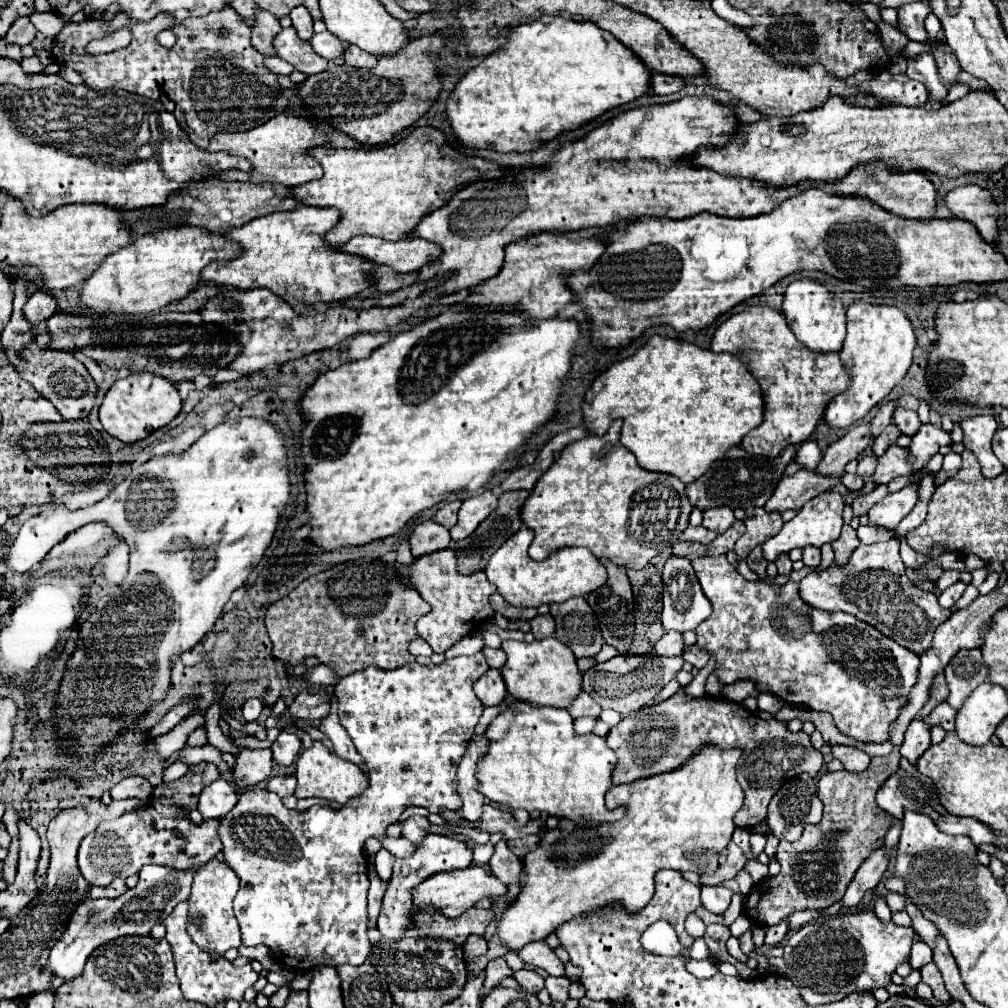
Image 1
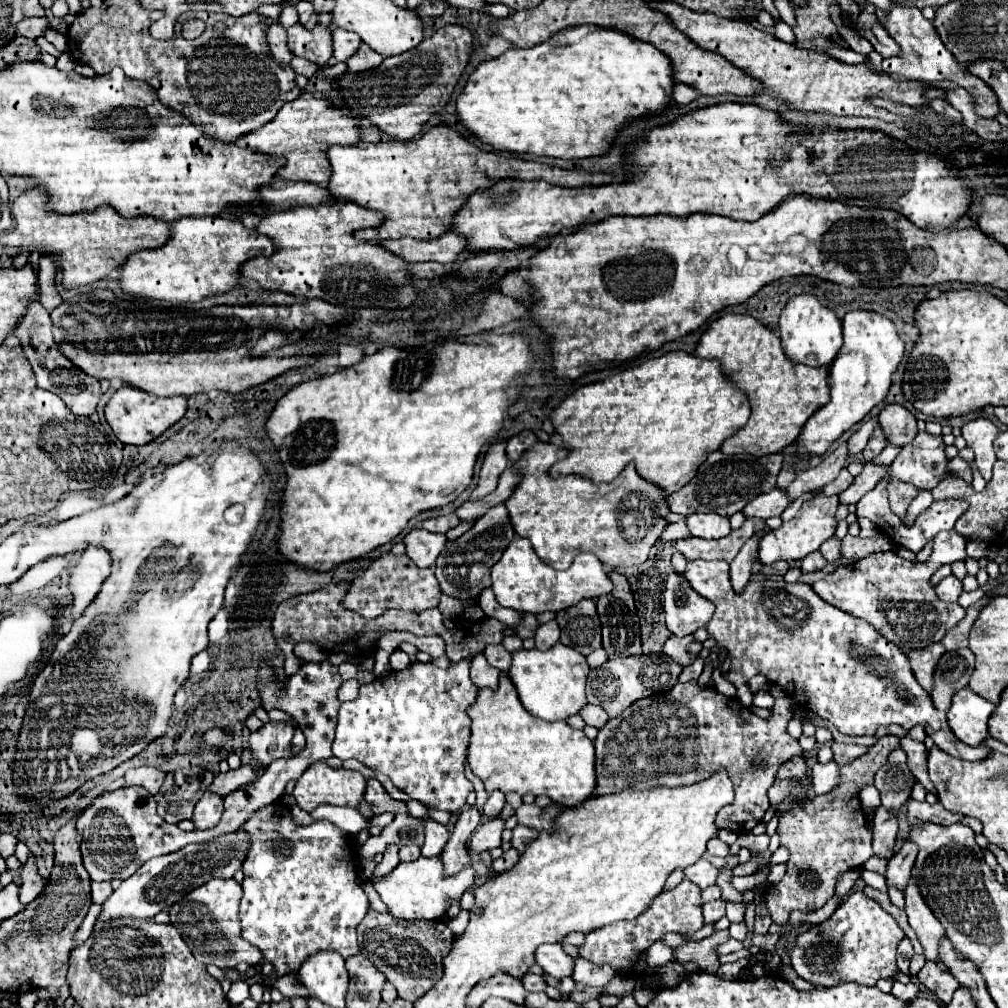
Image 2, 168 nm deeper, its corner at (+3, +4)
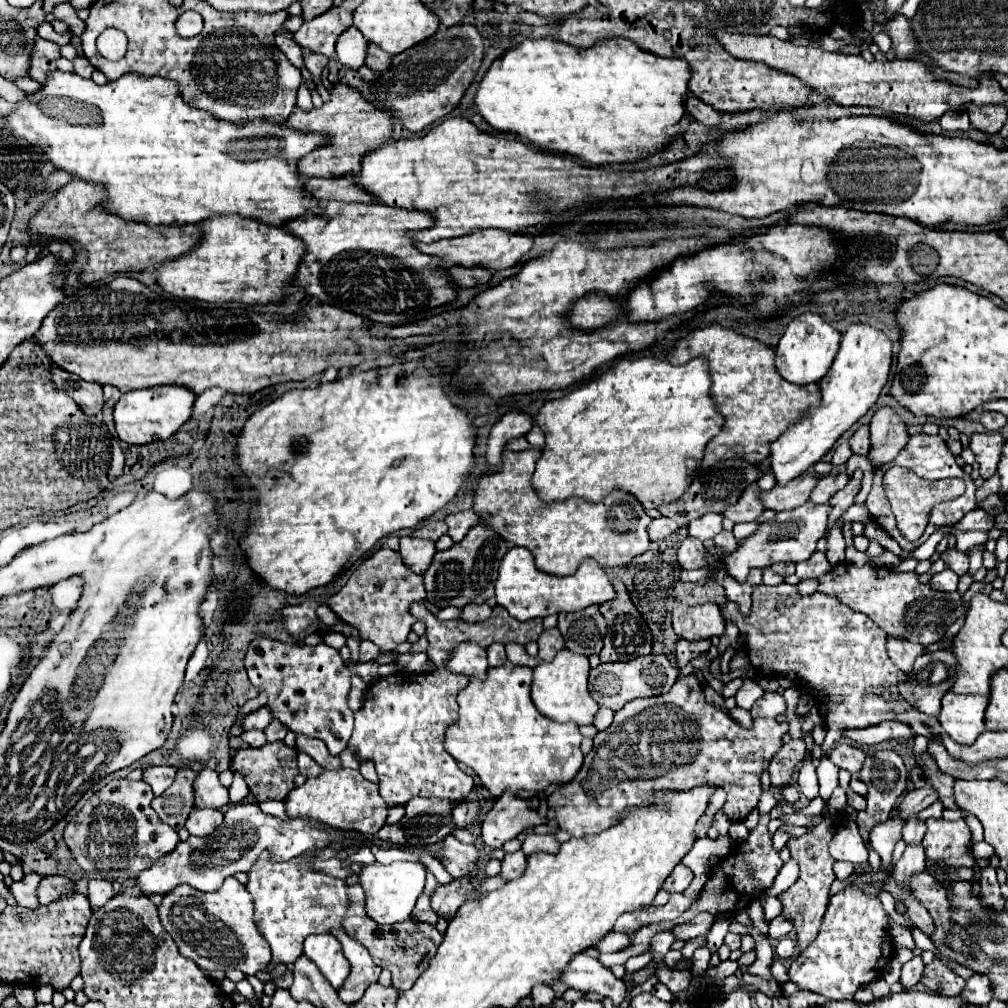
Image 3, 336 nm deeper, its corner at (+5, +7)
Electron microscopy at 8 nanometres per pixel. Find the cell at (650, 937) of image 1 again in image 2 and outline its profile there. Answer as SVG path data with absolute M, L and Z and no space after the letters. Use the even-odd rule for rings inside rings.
M656 941L648 949L648 969L646 971L654 971L654 969L658 969L670 961L674 961L674 949L666 947L662 941Z

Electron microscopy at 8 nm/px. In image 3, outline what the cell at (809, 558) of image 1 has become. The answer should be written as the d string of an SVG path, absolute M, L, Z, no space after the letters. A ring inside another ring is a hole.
M816 552L816 554L812 554L810 560L796 564L796 576L798 578L818 578L818 576L826 574L830 568L832 566L830 566L828 558L822 552Z

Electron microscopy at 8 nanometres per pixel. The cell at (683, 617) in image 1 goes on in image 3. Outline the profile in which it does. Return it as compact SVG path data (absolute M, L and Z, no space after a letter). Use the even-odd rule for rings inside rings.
M678 602L672 610L672 626L674 632L684 640L702 640L724 634L724 618L720 608L712 602L698 606Z

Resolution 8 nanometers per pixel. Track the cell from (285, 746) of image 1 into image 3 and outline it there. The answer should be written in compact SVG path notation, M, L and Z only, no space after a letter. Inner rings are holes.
M296 734L296 748L308 756L312 756L322 768L340 768L340 760L338 756L330 756L330 752L326 750L326 744L310 738L306 734Z

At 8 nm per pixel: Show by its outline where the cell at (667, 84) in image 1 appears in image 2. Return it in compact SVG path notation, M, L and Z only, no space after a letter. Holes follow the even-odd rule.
M676 83L676 85L674 85L674 101L676 101L676 103L688 105L688 103L696 101L698 97L700 97L700 95L698 95L696 89L692 89L692 87L684 85L684 83Z

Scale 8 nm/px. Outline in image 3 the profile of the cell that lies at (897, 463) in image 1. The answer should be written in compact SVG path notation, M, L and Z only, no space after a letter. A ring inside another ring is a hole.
M850 478L850 482L830 498L830 506L834 508L834 516L848 510L848 506L854 502L858 492L860 492L860 480Z

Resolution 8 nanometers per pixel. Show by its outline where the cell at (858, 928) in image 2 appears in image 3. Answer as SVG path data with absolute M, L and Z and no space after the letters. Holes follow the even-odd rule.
M846 886L842 892L838 892L836 896L830 898L828 910L822 918L822 926L818 936L808 944L808 948L804 948L790 964L790 980L802 988L802 990L810 990L810 992L818 992L824 994L826 998L834 998L834 1000L852 1000L854 992L862 986L866 986L868 982L872 982L874 978L880 978L884 974L884 970L888 968L890 960L892 960L892 940L888 936L888 920L890 916L884 912L882 902L878 900L878 896L868 896L866 892Z

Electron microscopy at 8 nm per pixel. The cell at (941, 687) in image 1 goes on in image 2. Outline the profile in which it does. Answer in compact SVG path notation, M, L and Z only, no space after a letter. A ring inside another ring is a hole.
M934 643L934 645L928 645L922 649L910 649L905 651L908 661L910 661L910 669L916 677L916 681L926 689L930 691L932 687L932 675L934 675L934 667L938 663L938 659L942 657L944 653L944 645L942 643Z

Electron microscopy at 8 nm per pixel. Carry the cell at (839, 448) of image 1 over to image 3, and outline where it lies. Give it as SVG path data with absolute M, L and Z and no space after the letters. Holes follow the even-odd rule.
M802 474L788 482L786 486L774 486L772 490L764 492L764 508L770 510L794 510L802 506L808 498L814 486L818 484L818 478L814 474Z

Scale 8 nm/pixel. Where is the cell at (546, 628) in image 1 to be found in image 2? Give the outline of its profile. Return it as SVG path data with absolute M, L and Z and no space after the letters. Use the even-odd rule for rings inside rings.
M548 621L548 623L544 623L538 631L536 631L536 647L538 649L542 649L542 651L546 651L546 649L550 649L552 645L556 645L558 643L558 639L560 639L560 629L558 629L558 623L556 621Z

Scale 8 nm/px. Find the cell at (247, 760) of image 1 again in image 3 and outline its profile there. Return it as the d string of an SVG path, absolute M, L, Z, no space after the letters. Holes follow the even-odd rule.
M204 768L198 772L196 778L196 802L194 806L198 808L222 808L230 802L228 788L224 788L218 780L218 772Z

